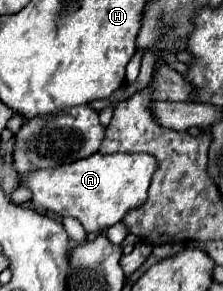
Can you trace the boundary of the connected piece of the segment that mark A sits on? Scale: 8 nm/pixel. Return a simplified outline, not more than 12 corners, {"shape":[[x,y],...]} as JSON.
{"shape":[[93,153],[25,173],[37,209],[89,233],[147,199],[155,157]]}

